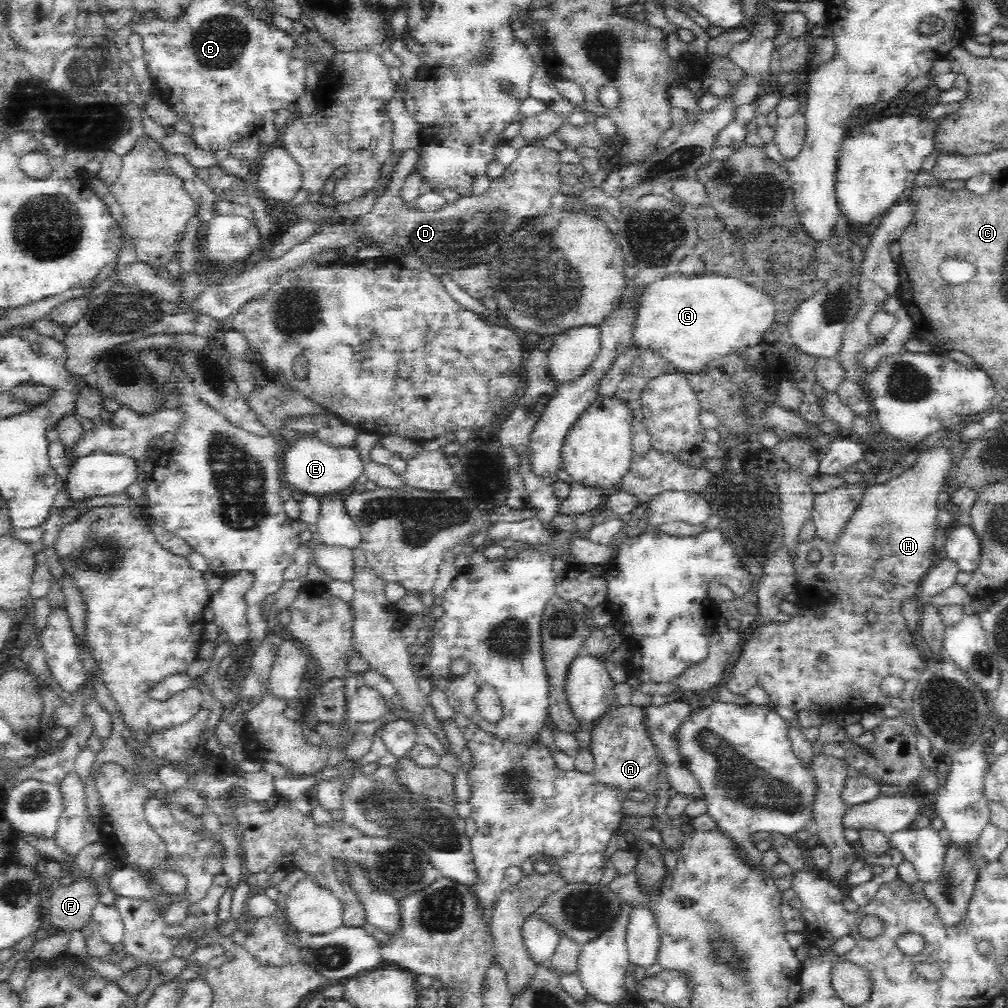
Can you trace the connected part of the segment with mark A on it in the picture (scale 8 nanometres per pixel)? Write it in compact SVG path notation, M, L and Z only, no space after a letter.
M630 703L613 706L591 726L590 746L595 764L592 773L598 782L625 794L641 790L649 796L658 791L659 760L644 723L641 707Z

